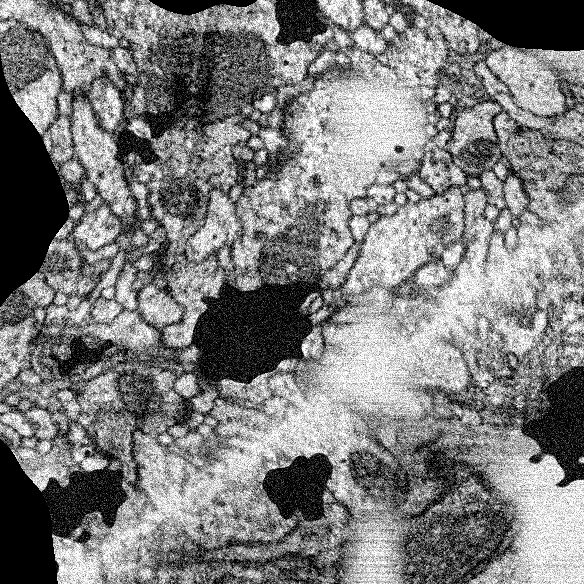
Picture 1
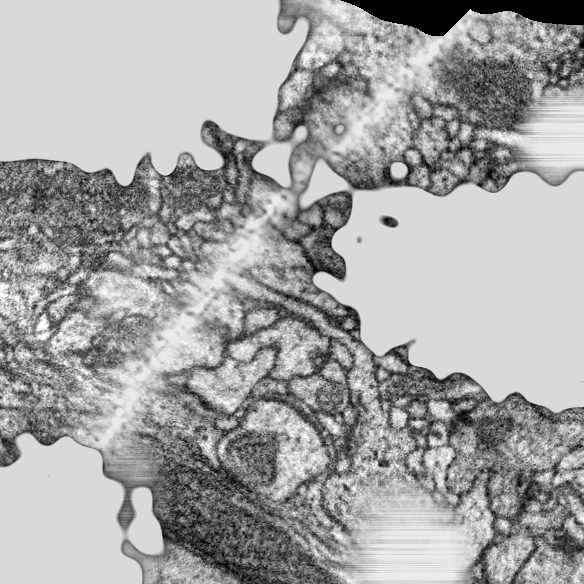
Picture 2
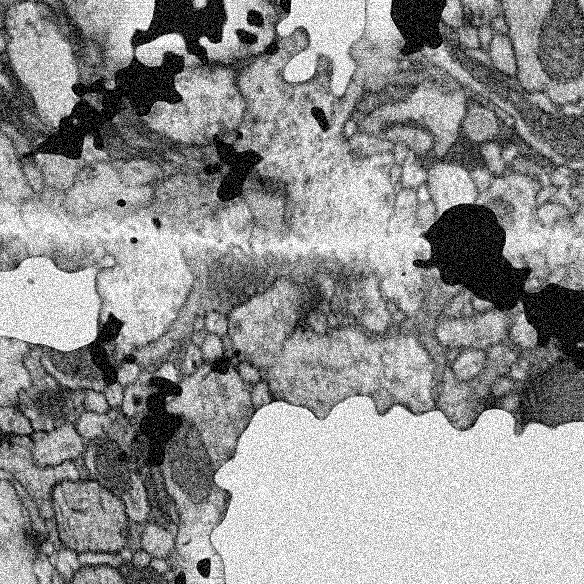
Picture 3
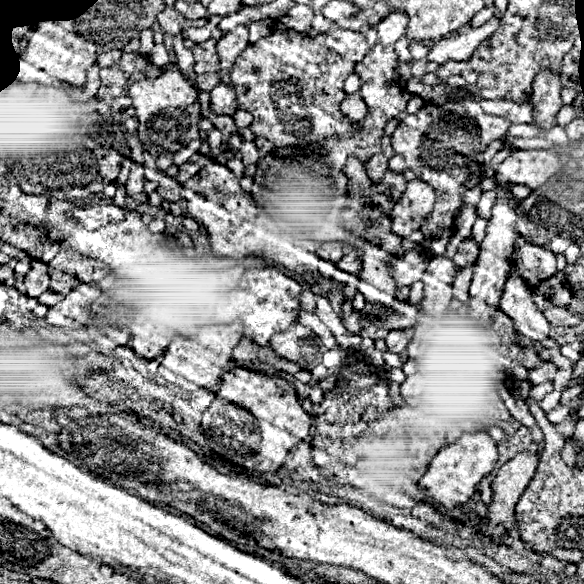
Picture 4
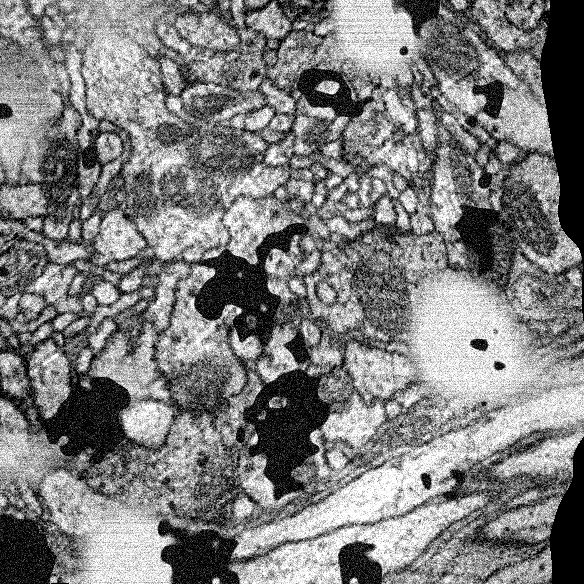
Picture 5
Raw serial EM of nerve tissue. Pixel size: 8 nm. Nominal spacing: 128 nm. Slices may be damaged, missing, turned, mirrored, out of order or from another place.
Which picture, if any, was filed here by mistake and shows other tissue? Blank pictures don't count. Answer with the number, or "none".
3

